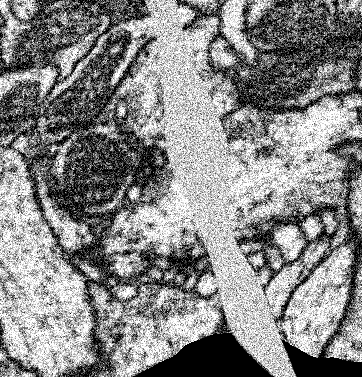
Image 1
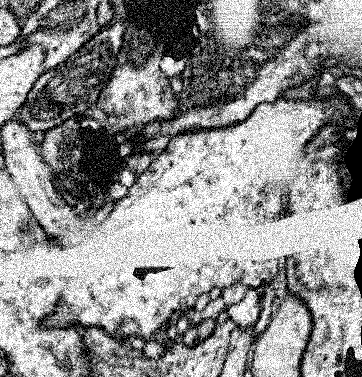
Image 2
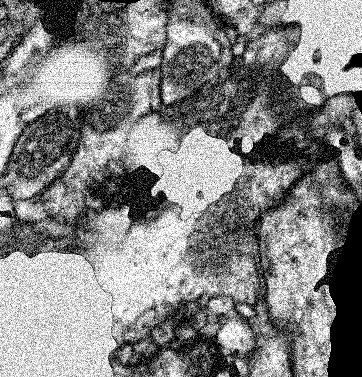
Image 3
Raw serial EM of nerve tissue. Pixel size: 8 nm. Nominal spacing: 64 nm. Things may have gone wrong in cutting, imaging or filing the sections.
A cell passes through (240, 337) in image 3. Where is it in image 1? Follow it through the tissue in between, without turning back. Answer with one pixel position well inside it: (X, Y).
(287, 236)

